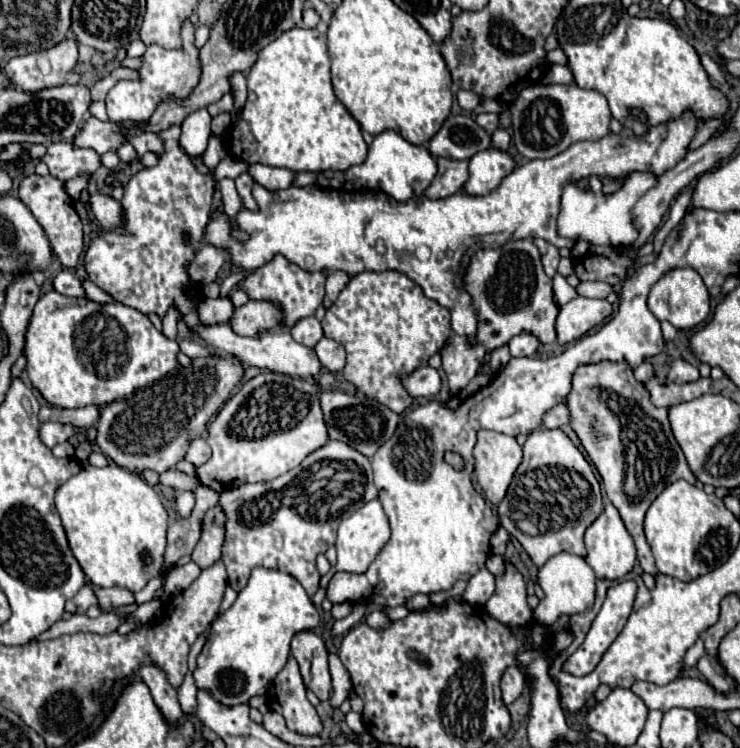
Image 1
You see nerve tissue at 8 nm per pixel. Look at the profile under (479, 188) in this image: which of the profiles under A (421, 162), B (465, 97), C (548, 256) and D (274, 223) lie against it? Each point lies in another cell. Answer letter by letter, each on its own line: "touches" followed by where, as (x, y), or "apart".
A: apart
B: apart
C: apart
D: touches (494, 189)

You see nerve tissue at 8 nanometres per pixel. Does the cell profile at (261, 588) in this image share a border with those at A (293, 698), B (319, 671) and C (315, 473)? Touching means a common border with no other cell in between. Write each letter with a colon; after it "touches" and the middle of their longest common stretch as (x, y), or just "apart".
A: touches (278, 673)
B: touches (293, 637)
C: touches (279, 571)

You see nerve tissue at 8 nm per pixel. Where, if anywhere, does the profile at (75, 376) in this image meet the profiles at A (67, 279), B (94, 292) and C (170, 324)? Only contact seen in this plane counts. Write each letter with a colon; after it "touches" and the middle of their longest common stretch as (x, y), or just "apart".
A: touches (67, 295)
B: touches (98, 301)
C: touches (168, 337)

